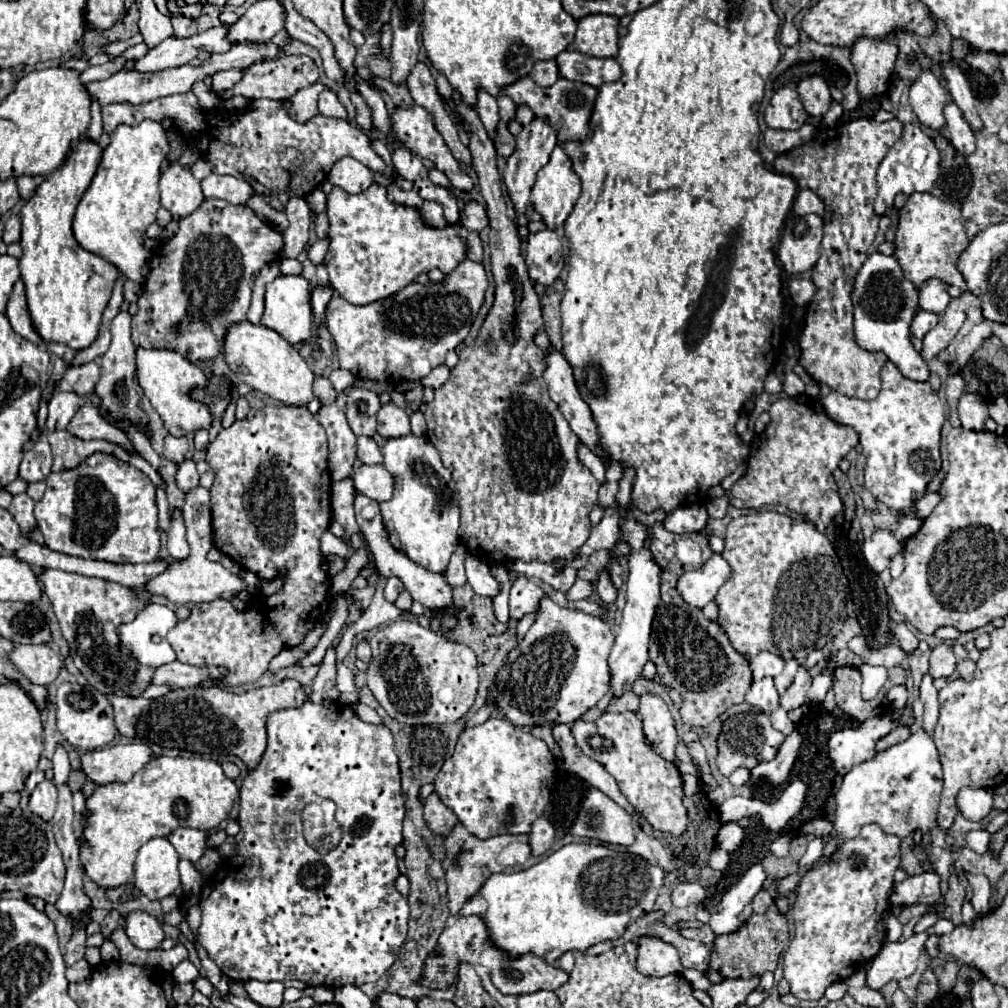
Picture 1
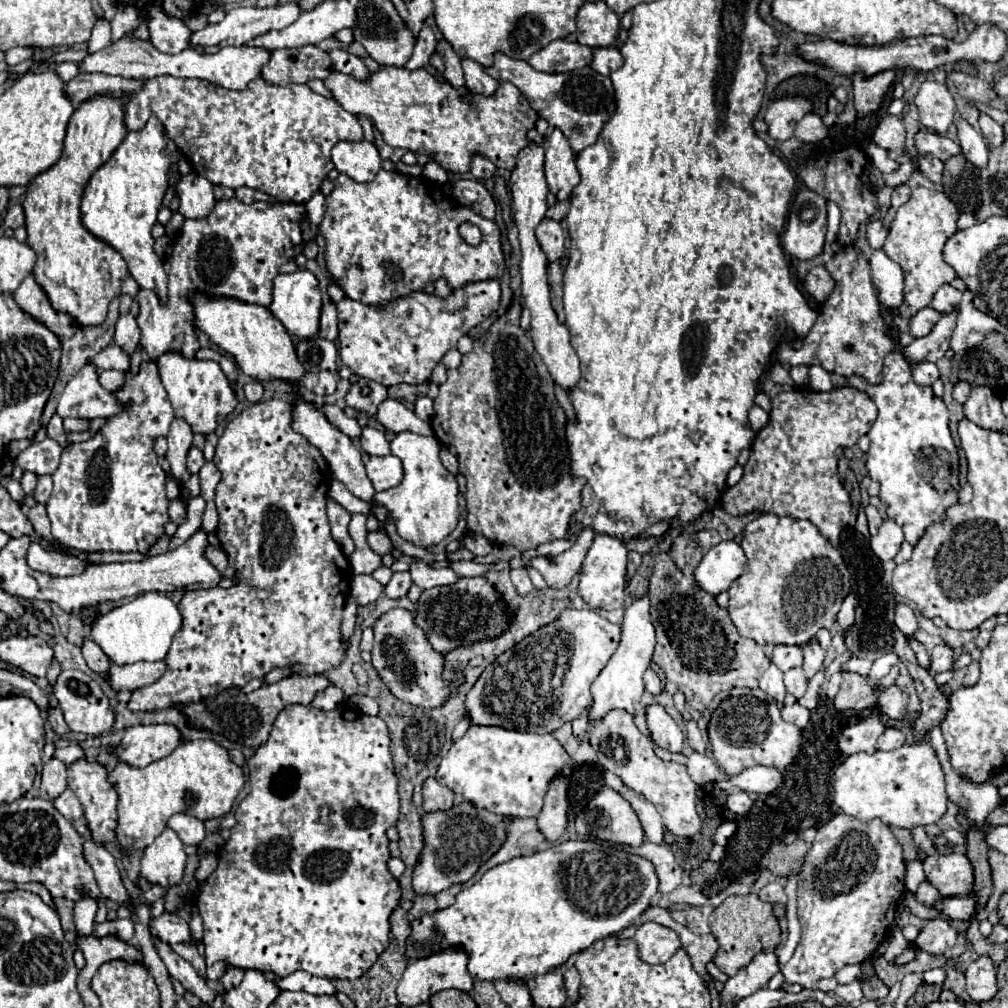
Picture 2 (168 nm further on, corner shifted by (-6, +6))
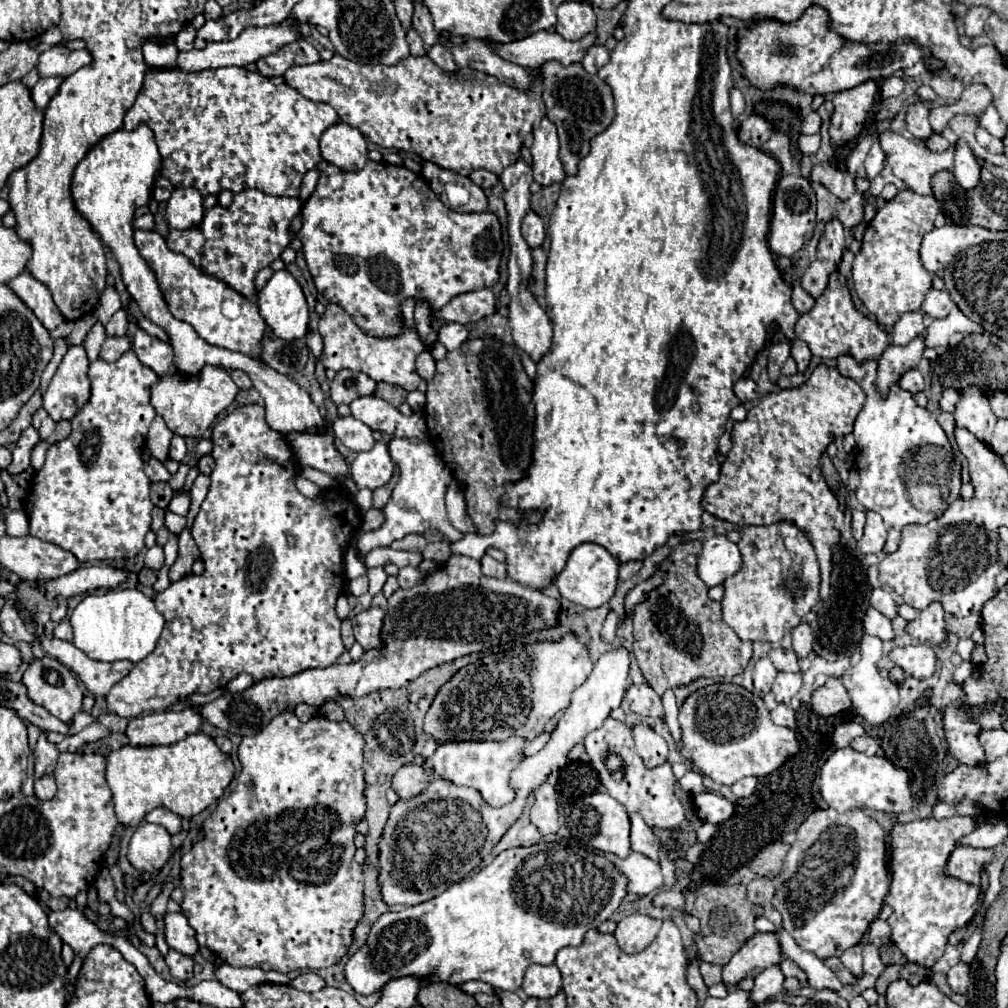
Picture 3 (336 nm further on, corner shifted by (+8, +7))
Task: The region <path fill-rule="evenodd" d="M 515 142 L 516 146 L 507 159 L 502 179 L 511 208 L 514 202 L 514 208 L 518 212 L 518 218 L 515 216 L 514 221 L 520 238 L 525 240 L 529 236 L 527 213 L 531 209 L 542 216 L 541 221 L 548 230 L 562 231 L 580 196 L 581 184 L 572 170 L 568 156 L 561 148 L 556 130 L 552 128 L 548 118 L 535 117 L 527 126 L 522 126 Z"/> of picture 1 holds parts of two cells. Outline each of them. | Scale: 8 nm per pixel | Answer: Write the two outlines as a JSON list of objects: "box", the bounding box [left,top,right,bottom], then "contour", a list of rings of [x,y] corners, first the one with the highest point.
[{"box":[502,117,560,240],"contour":[[[535,117],[527,126],[522,126],[521,132],[515,137],[515,142],[516,146],[514,147],[514,151],[512,151],[512,155],[507,159],[502,179],[506,197],[508,197],[511,208],[512,202],[514,202],[514,208],[516,208],[516,212],[518,212],[518,218],[516,216],[514,218],[518,234],[520,238],[525,240],[529,236],[527,230],[529,223],[527,213],[531,210],[530,196],[532,187],[534,187],[538,172],[548,164],[552,151],[554,151],[556,146],[560,143],[557,138],[556,130],[552,128],[548,118],[543,117]]]},{"box":[531,144,580,232],"contour":[[[559,144],[552,151],[548,164],[538,172],[534,187],[531,190],[531,209],[542,216],[541,221],[547,226],[548,230],[560,232],[564,224],[567,223],[570,214],[572,214],[575,202],[580,196],[580,191],[580,179],[573,172],[569,158]]]}]

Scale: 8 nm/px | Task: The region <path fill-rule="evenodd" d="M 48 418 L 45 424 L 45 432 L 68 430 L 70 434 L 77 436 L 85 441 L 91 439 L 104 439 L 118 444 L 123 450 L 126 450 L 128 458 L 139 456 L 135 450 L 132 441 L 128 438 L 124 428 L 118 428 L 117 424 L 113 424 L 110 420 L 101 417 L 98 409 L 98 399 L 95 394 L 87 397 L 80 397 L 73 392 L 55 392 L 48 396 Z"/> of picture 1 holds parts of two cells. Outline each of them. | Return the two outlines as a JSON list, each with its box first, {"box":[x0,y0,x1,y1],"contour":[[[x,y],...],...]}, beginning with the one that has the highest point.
[{"box":[45,392,83,432],"contour":[[[55,392],[48,396],[48,418],[45,424],[45,432],[67,430],[68,424],[81,408],[83,397],[73,392]]]},{"box":[67,394,139,458],"contour":[[[95,394],[83,397],[81,408],[67,426],[68,432],[85,441],[104,439],[118,444],[126,450],[128,458],[139,456],[124,428],[118,428],[110,420],[101,417]]]}]

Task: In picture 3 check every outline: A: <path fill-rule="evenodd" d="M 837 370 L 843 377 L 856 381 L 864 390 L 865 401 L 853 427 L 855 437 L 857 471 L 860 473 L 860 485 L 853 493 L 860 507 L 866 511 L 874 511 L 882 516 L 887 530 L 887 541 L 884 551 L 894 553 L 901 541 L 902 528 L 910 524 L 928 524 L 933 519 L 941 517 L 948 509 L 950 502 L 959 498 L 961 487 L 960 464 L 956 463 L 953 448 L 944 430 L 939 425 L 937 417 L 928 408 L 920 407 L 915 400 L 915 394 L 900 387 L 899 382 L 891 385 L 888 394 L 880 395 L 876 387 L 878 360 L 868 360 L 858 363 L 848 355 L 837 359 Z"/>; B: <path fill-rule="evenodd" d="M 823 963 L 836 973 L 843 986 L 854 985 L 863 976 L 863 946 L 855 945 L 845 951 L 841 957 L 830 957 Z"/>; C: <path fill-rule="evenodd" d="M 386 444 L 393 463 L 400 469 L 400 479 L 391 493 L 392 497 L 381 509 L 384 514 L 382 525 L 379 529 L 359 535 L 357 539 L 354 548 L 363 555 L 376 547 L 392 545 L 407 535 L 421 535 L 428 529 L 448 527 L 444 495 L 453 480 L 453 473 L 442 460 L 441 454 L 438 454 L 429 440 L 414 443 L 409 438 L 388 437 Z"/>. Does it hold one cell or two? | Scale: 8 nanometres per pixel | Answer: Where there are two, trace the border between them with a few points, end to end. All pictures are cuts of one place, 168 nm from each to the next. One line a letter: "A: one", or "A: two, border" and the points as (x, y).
A: one
B: two, border (839, 957), (839, 960), (859, 977)
C: one

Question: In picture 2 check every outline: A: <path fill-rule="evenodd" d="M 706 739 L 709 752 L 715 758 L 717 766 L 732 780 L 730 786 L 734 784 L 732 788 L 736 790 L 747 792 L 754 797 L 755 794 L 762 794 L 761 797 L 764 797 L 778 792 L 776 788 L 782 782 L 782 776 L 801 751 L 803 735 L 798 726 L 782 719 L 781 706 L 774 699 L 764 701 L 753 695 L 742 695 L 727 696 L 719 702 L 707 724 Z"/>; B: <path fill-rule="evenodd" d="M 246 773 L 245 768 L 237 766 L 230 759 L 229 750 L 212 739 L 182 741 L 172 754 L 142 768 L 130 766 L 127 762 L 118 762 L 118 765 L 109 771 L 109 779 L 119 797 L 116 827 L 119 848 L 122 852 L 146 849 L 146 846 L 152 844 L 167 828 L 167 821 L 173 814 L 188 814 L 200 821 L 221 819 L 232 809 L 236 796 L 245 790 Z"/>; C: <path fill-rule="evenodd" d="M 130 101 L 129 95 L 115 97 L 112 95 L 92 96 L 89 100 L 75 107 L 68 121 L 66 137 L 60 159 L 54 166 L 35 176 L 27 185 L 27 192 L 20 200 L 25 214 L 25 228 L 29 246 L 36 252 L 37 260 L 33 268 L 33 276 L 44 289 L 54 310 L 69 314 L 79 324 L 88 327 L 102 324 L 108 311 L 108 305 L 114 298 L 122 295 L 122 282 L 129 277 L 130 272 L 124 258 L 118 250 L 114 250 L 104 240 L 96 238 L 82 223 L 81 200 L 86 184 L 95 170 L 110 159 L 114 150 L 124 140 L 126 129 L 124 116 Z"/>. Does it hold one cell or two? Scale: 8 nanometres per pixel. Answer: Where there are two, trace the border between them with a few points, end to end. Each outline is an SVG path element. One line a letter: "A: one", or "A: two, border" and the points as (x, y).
A: two, border (784, 772), (775, 767), (756, 764), (747, 767), (730, 778)
B: one
C: one

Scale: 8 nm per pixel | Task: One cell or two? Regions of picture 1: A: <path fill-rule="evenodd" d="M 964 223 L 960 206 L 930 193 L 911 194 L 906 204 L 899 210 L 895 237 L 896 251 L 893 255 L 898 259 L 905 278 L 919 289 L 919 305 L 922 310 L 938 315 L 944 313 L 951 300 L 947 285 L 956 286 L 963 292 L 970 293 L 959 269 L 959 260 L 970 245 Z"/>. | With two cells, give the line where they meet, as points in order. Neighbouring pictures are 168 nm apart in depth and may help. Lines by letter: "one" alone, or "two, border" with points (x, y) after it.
A: two, border (946, 285), (941, 279), (930, 277), (919, 288)

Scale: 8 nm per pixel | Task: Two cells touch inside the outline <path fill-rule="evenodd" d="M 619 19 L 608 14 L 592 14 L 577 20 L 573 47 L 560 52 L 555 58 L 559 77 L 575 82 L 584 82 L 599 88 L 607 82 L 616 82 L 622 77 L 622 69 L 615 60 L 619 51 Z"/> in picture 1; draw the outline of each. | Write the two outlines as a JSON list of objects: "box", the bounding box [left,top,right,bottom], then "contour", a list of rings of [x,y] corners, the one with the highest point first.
[{"box":[573,14,619,58],"contour":[[[592,14],[577,20],[573,47],[598,58],[615,58],[619,51],[619,19],[608,14]]]},{"box":[555,47,622,88],"contour":[[[571,47],[555,58],[559,77],[575,82],[584,82],[599,88],[607,82],[616,82],[622,77],[622,69],[615,58],[598,58],[583,54]]]}]

